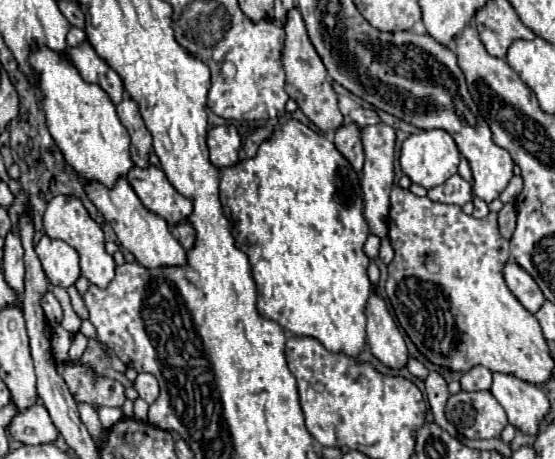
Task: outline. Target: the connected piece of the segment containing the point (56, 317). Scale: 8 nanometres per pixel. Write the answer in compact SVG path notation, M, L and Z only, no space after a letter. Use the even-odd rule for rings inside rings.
M48 291L44 295L44 301L42 301L42 307L44 307L44 313L46 313L46 319L52 327L56 327L60 321L62 321L62 307L58 303L58 299L52 295L52 291Z

